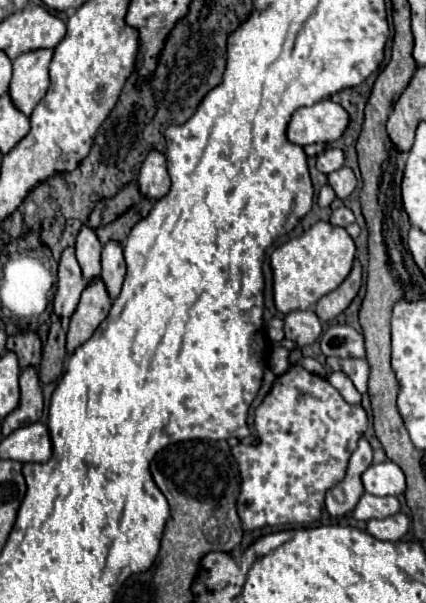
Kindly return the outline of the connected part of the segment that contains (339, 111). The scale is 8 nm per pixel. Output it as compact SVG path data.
M330 99L318 101L310 107L300 107L286 129L286 137L294 145L332 143L340 139L348 125L348 113Z

